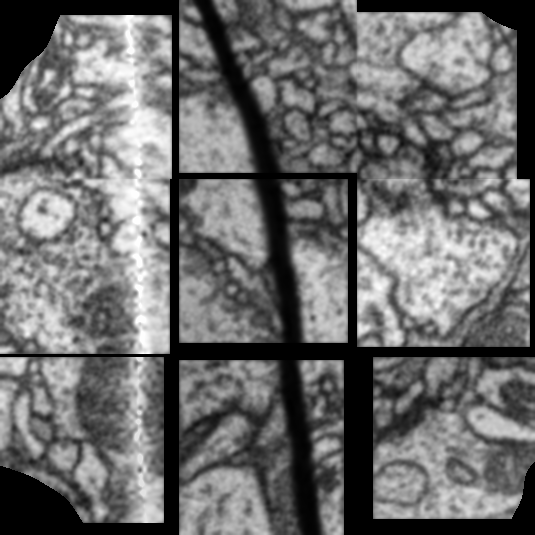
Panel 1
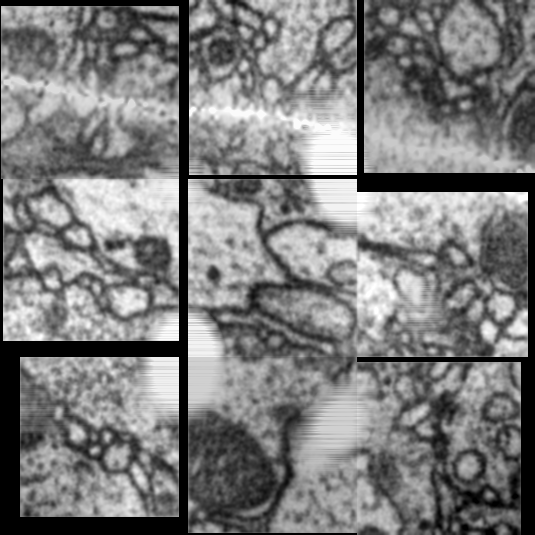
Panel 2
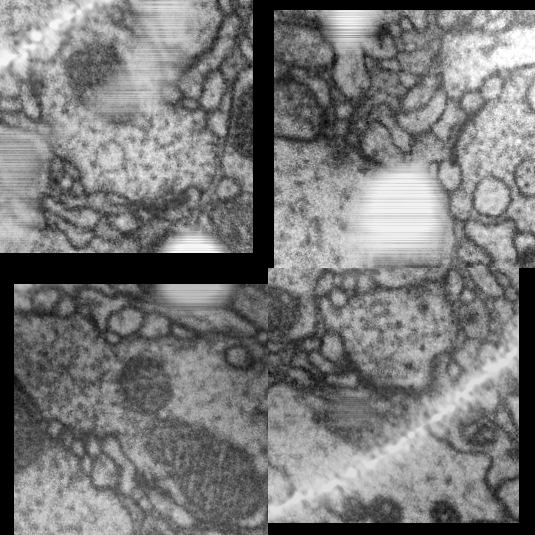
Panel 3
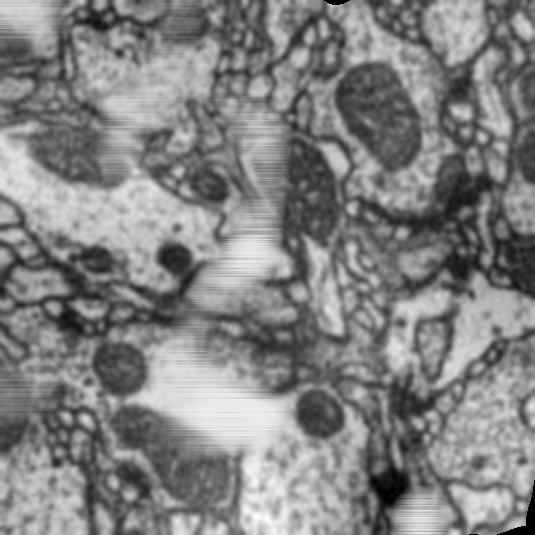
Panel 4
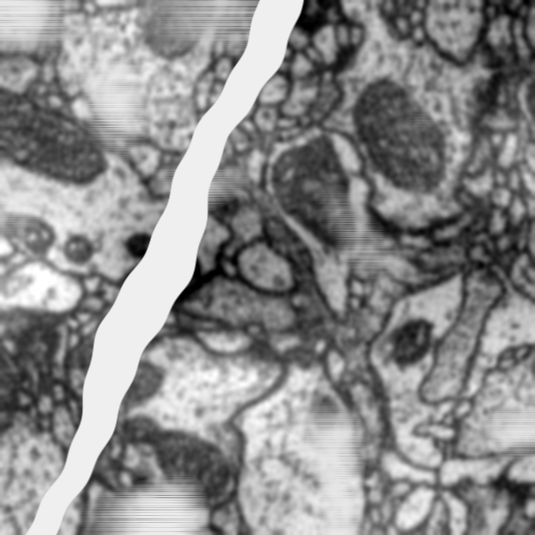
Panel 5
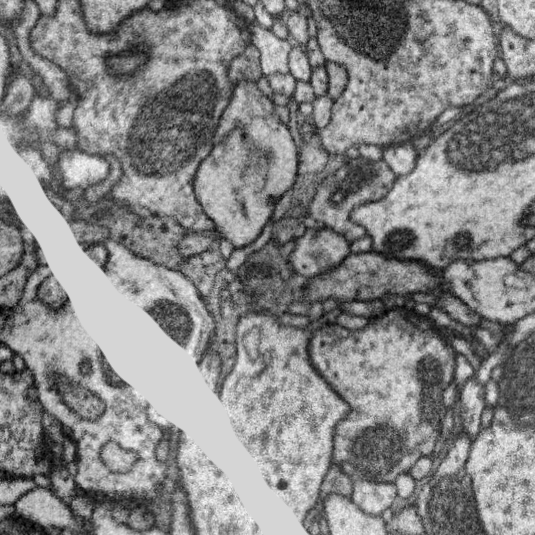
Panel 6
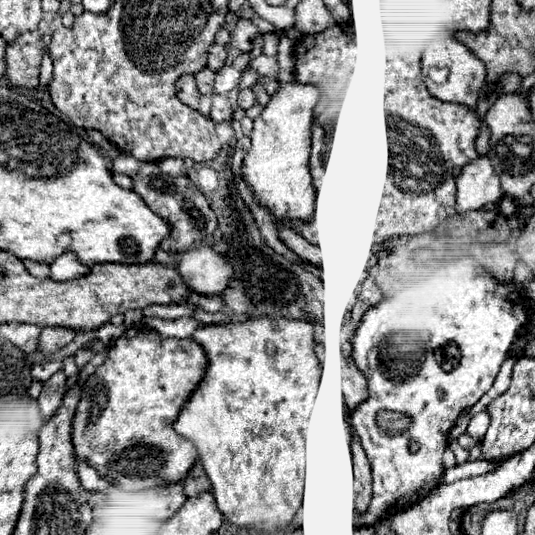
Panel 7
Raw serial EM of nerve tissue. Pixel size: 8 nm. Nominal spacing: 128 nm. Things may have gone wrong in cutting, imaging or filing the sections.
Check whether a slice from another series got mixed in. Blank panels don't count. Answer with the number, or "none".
none

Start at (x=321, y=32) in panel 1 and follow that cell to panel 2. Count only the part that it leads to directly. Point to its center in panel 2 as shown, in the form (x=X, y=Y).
(x=173, y=33)

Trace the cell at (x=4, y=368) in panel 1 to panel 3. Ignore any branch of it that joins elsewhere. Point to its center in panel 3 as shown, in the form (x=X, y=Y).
(x=105, y=475)

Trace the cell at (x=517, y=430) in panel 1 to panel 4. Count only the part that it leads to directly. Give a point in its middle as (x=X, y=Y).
(x=478, y=311)

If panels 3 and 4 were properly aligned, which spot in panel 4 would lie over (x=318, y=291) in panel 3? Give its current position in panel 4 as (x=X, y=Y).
(x=73, y=31)

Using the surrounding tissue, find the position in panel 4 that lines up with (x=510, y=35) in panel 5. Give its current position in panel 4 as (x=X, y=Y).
(x=507, y=34)

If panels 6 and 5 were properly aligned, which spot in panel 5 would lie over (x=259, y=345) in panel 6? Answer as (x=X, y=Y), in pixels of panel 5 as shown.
(x=314, y=368)

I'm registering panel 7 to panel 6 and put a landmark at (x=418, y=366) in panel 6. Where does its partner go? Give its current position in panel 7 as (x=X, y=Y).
(x=115, y=376)

